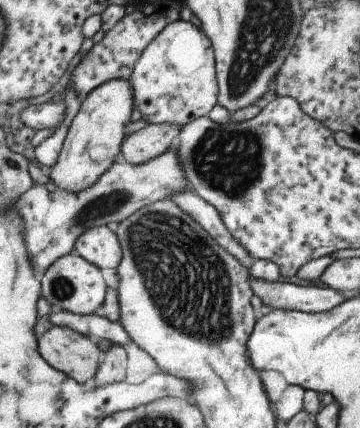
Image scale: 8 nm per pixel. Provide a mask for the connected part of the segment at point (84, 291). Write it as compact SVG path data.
M76 252L69 253L57 259L57 261L45 271L41 279L42 295L47 299L47 302L52 308L69 311L73 314L96 314L97 309L105 303L105 297L107 297L109 290L101 268L89 263L89 261L86 261Z

